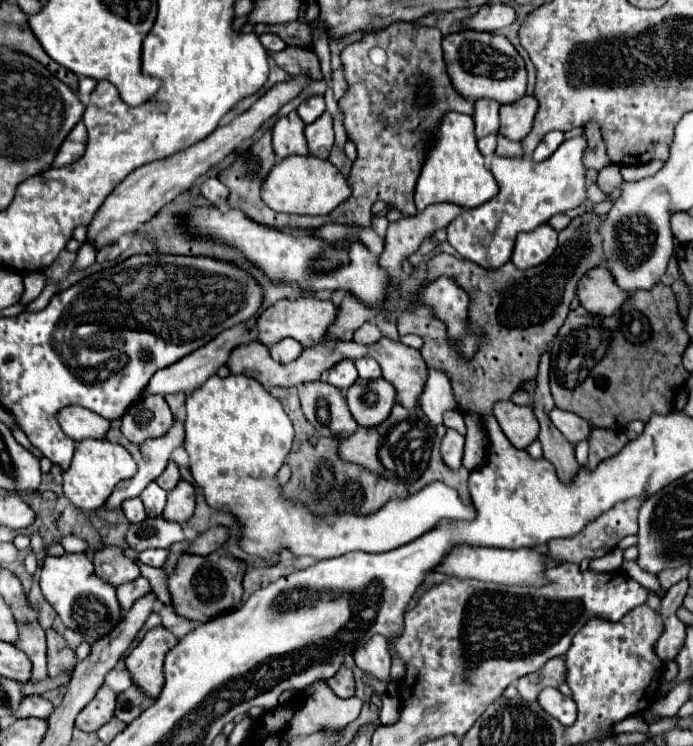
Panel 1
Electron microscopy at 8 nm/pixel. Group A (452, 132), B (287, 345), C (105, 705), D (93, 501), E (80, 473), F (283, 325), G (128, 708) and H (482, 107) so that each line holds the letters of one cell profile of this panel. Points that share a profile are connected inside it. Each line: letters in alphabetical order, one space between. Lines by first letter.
A
B
C
D E
F
G
H

